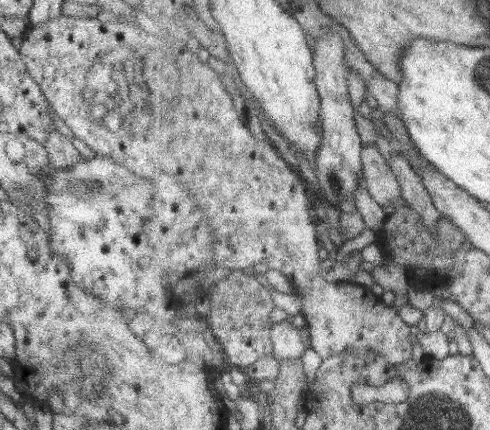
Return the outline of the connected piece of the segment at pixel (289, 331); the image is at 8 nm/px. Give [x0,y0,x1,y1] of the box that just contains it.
[272,321,309,359]

